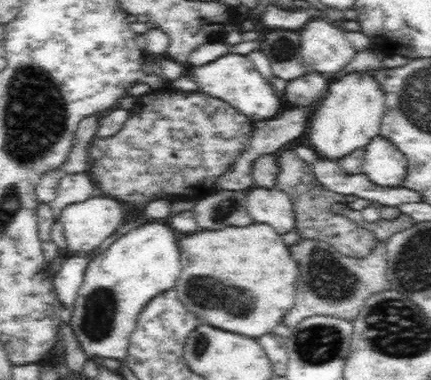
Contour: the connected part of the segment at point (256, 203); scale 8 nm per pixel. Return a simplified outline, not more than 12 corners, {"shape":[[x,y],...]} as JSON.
{"shape":[[278,188],[247,189],[245,208],[278,235],[295,230],[293,200]]}

